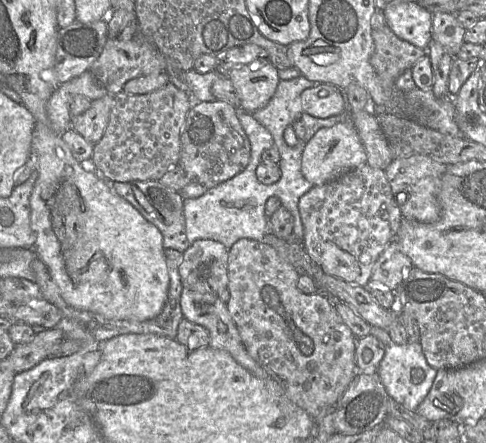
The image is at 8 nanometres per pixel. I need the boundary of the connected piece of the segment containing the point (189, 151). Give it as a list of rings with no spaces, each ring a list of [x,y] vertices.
[[[221,100],[194,101],[181,130],[179,163],[185,172],[185,186],[179,191],[181,197],[183,200],[198,198],[233,178],[247,167],[250,154],[250,142],[234,106]]]

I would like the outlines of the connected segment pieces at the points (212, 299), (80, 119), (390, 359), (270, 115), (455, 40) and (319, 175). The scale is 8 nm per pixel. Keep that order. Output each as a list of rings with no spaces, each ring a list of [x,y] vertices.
[[[183,287],[180,306],[183,318],[205,327],[210,334],[209,346],[227,351],[234,360],[258,378],[267,378],[267,372],[248,354],[241,340],[238,329],[230,316],[226,304],[215,293],[201,293]]]
[[[107,93],[102,98],[91,101],[84,113],[71,117],[70,128],[91,144],[96,144],[103,136],[109,121],[113,96]]]
[[[371,326],[372,335],[385,347],[385,354],[378,368],[378,375],[388,395],[410,411],[415,411],[427,396],[437,370],[431,367],[424,356],[420,342],[408,342],[404,345],[394,343],[388,330]]]
[[[300,75],[290,80],[280,80],[269,102],[252,113],[252,116],[272,135],[274,145],[282,148],[286,144],[283,133],[287,126],[299,120],[303,113],[301,93],[316,83]]]
[[[436,12],[432,15],[432,39],[456,58],[464,42],[465,29],[459,24],[457,13]]]
[[[349,119],[331,127],[321,128],[314,134],[303,150],[301,172],[313,186],[318,186],[338,179],[366,162],[365,148],[356,128]]]

